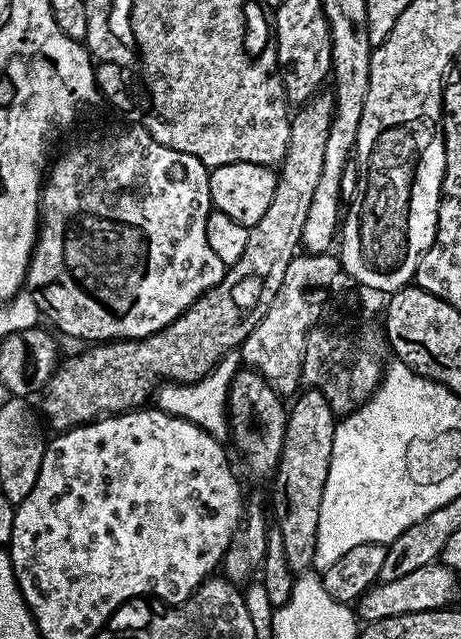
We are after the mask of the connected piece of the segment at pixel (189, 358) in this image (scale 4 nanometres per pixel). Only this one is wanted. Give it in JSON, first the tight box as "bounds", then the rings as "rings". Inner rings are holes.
{"bounds":[44,92,335,432],"rings":[[[317,92],[312,99],[303,103],[300,110],[291,115],[290,144],[286,148],[286,156],[278,166],[278,177],[274,188],[274,200],[270,200],[270,208],[262,215],[262,220],[254,224],[248,231],[246,249],[233,266],[224,271],[224,278],[203,294],[198,301],[190,304],[166,328],[148,338],[135,340],[109,340],[89,345],[88,350],[76,354],[57,365],[56,371],[48,381],[44,398],[44,414],[53,426],[53,431],[63,432],[74,426],[83,426],[85,422],[95,422],[97,418],[127,412],[133,407],[140,408],[144,402],[153,397],[161,380],[171,380],[176,384],[196,382],[206,376],[228,354],[233,353],[254,332],[254,328],[266,316],[270,304],[274,304],[274,296],[278,288],[282,288],[282,280],[286,276],[286,268],[290,260],[295,258],[301,245],[302,232],[306,226],[306,216],[310,213],[310,203],[314,200],[314,192],[318,188],[318,176],[322,176],[322,164],[326,160],[326,139],[330,137],[330,124],[334,112],[335,97],[331,93]]]}

